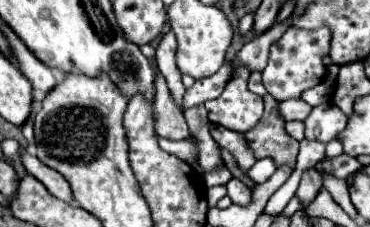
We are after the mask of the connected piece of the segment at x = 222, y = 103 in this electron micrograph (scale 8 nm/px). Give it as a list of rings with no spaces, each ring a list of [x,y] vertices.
[[[238,64],[224,92],[204,104],[212,124],[220,124],[236,132],[248,132],[248,128],[254,128],[260,122],[260,116],[264,114],[264,100],[248,90],[248,76],[248,68]]]

